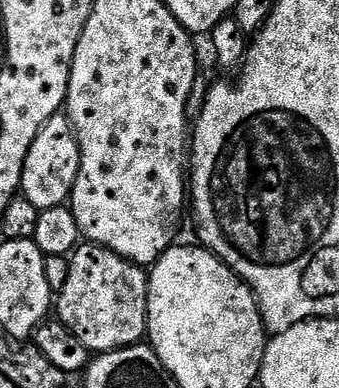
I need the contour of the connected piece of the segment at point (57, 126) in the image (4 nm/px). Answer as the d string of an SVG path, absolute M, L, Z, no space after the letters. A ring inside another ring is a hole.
M59 111L42 124L40 131L34 136L34 142L30 150L26 152L24 167L22 168L21 196L26 196L30 205L35 205L35 210L55 209L57 205L66 205L70 200L70 193L76 183L78 174L78 139L74 135L74 129L70 126L70 119L65 112Z

